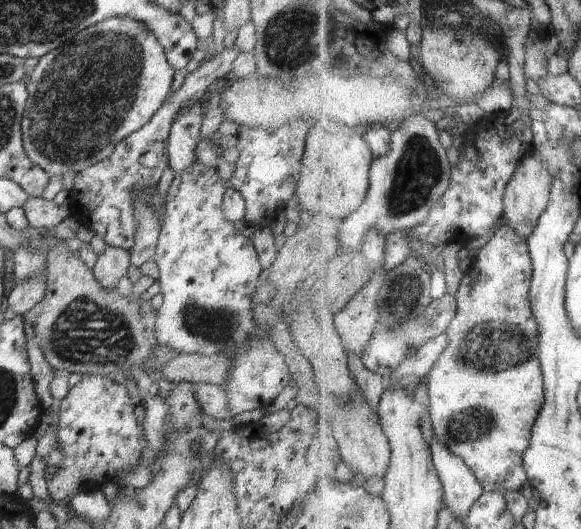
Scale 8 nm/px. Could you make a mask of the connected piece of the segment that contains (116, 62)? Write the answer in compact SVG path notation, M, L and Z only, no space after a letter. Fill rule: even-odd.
M120 16L89 26L42 56L26 76L29 95L21 120L25 153L50 176L82 173L86 167L107 159L116 144L152 120L168 98L172 80L174 69L166 60L163 46L158 44L146 24Z

